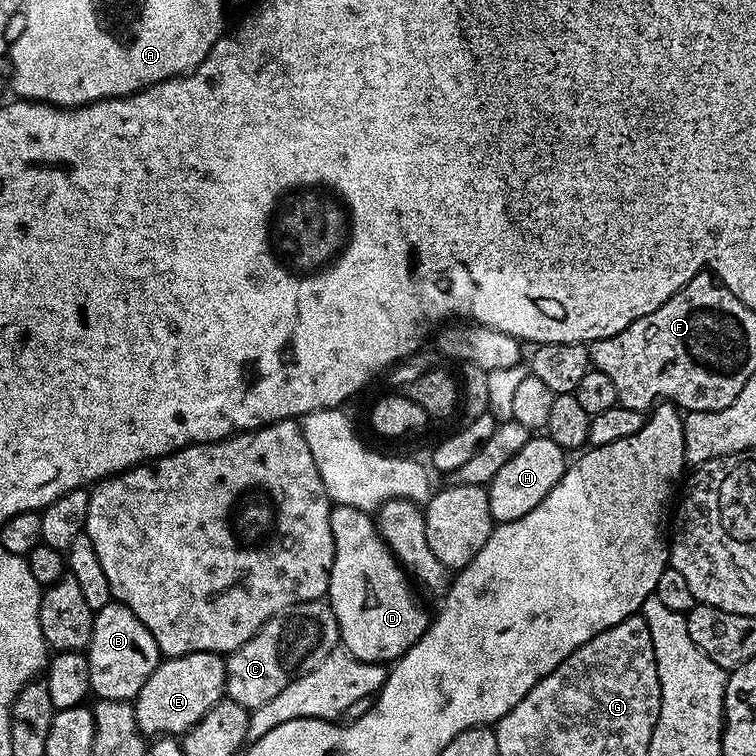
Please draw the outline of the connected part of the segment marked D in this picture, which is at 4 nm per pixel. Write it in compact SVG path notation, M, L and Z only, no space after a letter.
M338 504L329 511L328 517L334 542L334 562L330 570L326 602L334 610L334 618L338 618L343 651L371 664L395 662L406 654L406 650L410 650L410 646L414 646L414 642L418 642L418 638L422 638L430 623L430 612L428 616L427 610L416 598L412 590L413 581L376 531L375 519L369 513L354 506Z

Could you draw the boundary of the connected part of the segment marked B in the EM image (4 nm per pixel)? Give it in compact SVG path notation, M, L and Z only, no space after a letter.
M115 602L95 609L94 630L86 649L90 666L90 686L101 700L135 701L136 695L146 686L146 678L160 665L161 654L154 634L142 626L138 614L125 604Z

